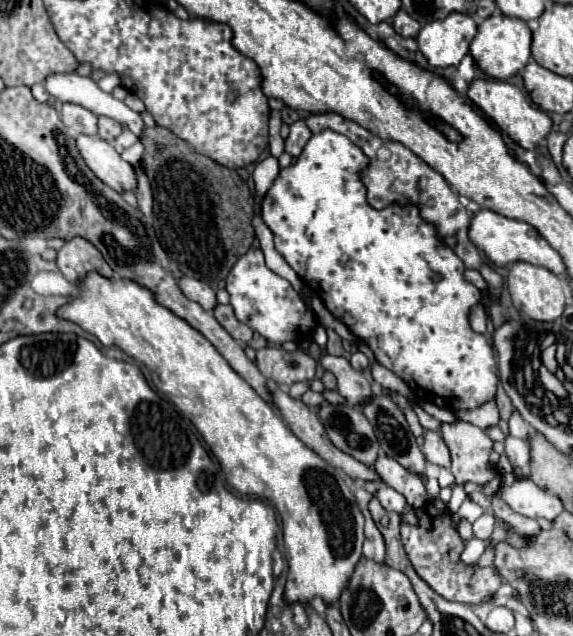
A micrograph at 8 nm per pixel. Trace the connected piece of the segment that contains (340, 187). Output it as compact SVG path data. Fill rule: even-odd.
M334 130L314 134L302 154L286 170L280 170L274 186L266 192L262 220L274 234L276 250L302 282L322 298L340 322L366 340L382 366L400 376L424 402L448 410L474 410L496 396L498 384L492 346L468 322L470 308L480 302L480 290L464 280L462 260L440 244L434 226L418 216L418 208L392 204L390 208L374 210L368 206L366 188L358 176L366 164L364 152L346 136ZM432 274L440 274L442 280L432 282Z

